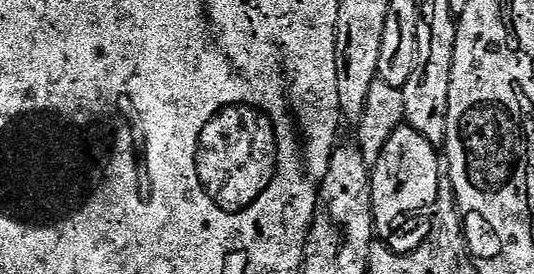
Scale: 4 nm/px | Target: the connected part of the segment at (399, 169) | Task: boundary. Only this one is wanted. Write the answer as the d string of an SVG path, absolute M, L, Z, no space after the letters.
M408 124L397 125L390 134L371 169L371 210L378 236L394 227L400 213L428 204L434 198L434 190L442 185L442 166L435 150L433 143Z

